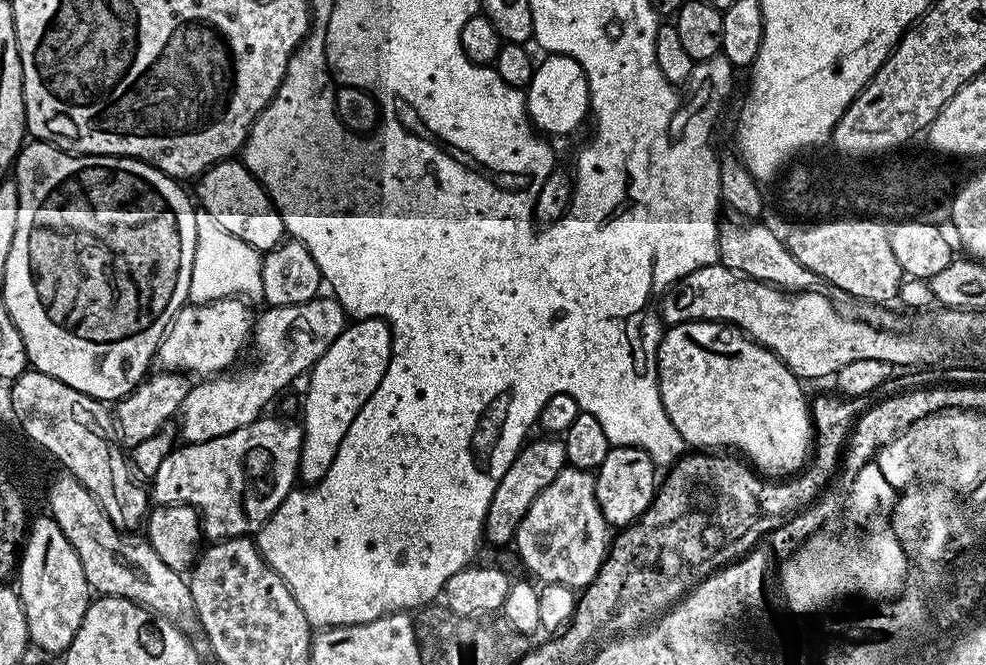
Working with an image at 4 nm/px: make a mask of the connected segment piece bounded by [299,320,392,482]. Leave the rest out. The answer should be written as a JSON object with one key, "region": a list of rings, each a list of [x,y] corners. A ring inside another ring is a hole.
{"region":[[[352,320],[338,334],[334,346],[318,358],[318,362],[312,368],[308,380],[308,393],[304,396],[304,441],[302,442],[302,454],[300,455],[301,481],[315,482],[321,480],[330,470],[330,462],[334,462],[334,454],[338,454],[338,446],[342,446],[342,438],[346,438],[346,430],[350,430],[350,422],[358,418],[358,410],[366,406],[370,394],[378,390],[378,382],[386,374],[386,366],[392,357],[392,329],[388,327],[385,320]]]}

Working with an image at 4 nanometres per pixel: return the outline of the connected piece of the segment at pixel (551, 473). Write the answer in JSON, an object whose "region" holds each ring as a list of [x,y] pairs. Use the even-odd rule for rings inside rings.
{"region":[[[544,438],[548,440],[529,439],[520,453],[510,462],[510,470],[502,474],[502,482],[498,482],[498,490],[494,490],[494,498],[490,502],[490,510],[484,523],[484,536],[492,544],[513,543],[522,518],[526,518],[526,510],[530,510],[530,502],[558,478],[558,474],[568,464],[566,446],[563,439]]]}

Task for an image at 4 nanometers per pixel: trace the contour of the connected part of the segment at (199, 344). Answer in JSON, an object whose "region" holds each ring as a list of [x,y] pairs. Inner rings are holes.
{"region":[[[233,298],[231,300],[215,300],[209,304],[194,304],[189,303],[187,306],[181,308],[179,314],[175,316],[172,320],[172,324],[168,327],[167,332],[164,333],[162,342],[160,343],[160,349],[156,352],[156,360],[158,361],[159,367],[161,369],[167,370],[169,372],[179,372],[181,374],[193,374],[192,372],[197,372],[197,377],[200,378],[211,378],[217,374],[223,373],[228,370],[228,367],[235,362],[240,356],[240,351],[245,347],[249,347],[250,341],[252,339],[252,334],[254,331],[254,312],[251,312],[249,305],[245,301],[239,298]]]}

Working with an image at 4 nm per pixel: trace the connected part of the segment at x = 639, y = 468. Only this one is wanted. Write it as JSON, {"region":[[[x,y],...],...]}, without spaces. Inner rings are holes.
{"region":[[[622,444],[609,447],[606,462],[595,469],[596,497],[598,506],[613,529],[621,530],[635,523],[644,511],[651,505],[658,487],[658,465],[646,454],[646,450],[637,448],[634,444]]]}

